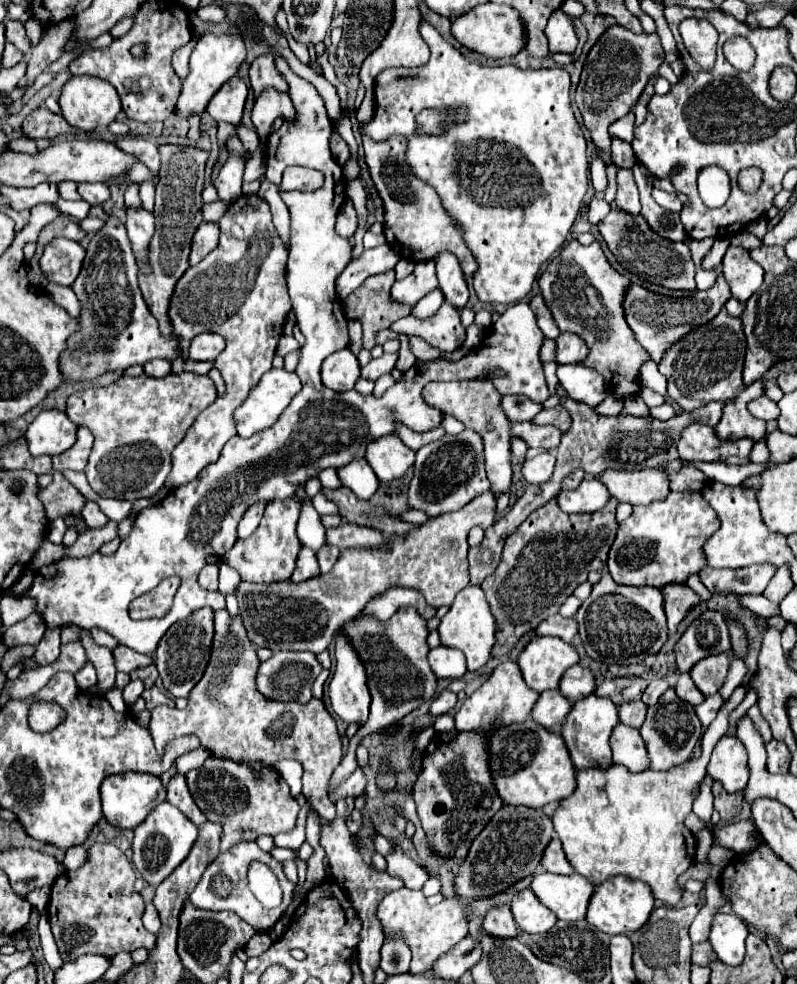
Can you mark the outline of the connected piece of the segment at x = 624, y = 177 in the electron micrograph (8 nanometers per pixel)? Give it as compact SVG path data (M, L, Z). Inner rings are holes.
M617 168L617 198L615 204L631 214L639 214L641 212L641 204L639 204L639 190L637 184L633 180L633 172L627 168Z

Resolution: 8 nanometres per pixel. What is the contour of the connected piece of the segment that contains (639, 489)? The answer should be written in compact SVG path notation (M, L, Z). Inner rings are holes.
M643 468L643 470L605 470L599 474L603 486L607 486L609 494L619 502L649 506L651 502L667 498L671 492L669 478L663 470Z

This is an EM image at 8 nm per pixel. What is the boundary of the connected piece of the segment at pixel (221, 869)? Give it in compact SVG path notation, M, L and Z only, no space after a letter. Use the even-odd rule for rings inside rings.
M241 842L241 844L235 844L233 848L229 848L227 852L219 854L207 866L203 878L199 880L197 888L191 892L189 900L193 902L195 908L203 908L203 910L233 910L235 914L239 914L239 918L243 918L245 922L249 922L257 932L267 932L267 930L271 930L271 926L283 916L283 912L291 904L293 888L295 888L295 884L285 876L281 862L277 862L269 852L263 852L255 842ZM251 860L263 860L277 874L277 878L281 882L281 888L283 888L283 902L277 908L271 908L271 910L263 908L257 902L257 898L251 894L251 890L247 888L247 868L249 868Z

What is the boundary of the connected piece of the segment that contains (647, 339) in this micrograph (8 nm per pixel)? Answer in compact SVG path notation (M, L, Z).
M723 272L717 276L717 282L709 290L697 290L691 296L685 298L673 298L655 294L643 286L633 284L625 296L625 312L627 312L627 324L635 332L637 342L649 352L651 360L659 364L659 358L663 358L663 350L671 346L671 342L677 342L683 338L683 334L689 334L691 330L707 324L711 318L715 318L725 302L731 298L731 290L727 286L727 280L723 278Z

